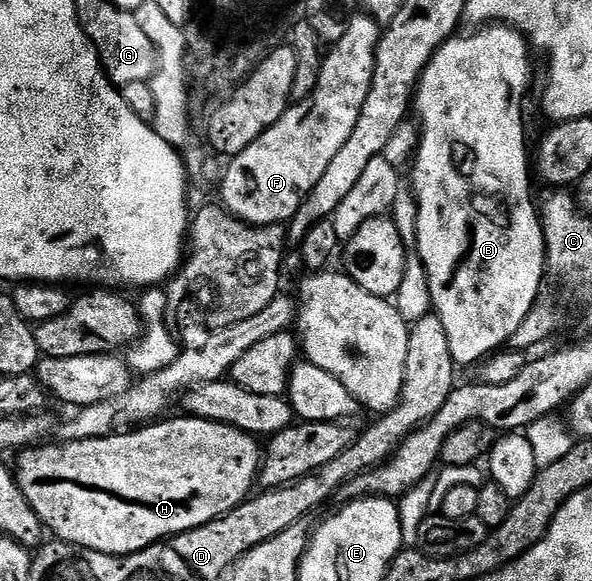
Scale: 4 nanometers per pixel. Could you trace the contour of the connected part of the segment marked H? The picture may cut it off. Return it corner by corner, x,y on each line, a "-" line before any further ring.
181,417
182,419
163,418
161,421
151,422
149,425
139,426
137,429
130,429
127,435
111,433
102,436
101,439
81,439
80,441
54,441
51,447
46,445
35,445
23,450
17,456
18,467
16,466
16,482
18,488
28,497
28,505
32,505
35,513
42,518
43,528
47,532
55,531
57,538
63,543
71,543
84,549
92,549
109,555
131,555
137,551
144,550
154,543
161,543
171,537
191,531
197,527
203,527
205,523
211,523
222,515
227,515
232,509
246,502
255,490
260,479
260,468
262,466
263,448
255,436
246,434
245,431
228,426
227,423
217,423
207,419
195,419
193,417

